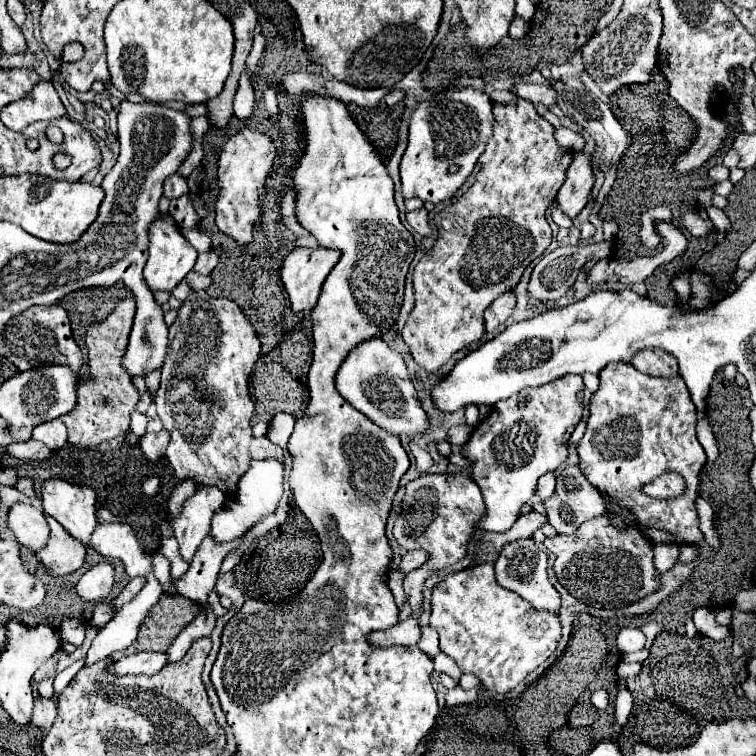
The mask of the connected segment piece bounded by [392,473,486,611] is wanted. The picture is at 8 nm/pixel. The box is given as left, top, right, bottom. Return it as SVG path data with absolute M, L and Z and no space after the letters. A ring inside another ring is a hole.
M444 473L444 475L420 475L418 479L406 485L406 493L402 499L402 511L394 523L394 539L402 551L424 549L428 553L428 561L406 573L404 577L404 593L414 611L422 607L422 587L428 577L436 571L454 565L468 553L468 541L476 529L478 519L486 513L480 487L468 477L460 473Z

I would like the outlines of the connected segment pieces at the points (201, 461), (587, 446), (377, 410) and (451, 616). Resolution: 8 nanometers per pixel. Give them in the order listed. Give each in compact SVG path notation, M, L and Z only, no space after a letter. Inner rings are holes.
M204 291L190 293L184 305L178 309L176 321L170 325L170 345L162 365L162 381L156 391L158 417L164 429L172 435L166 449L166 457L180 481L192 479L196 487L218 487L224 495L232 497L236 485L250 469L254 459L276 459L284 455L282 447L274 445L268 437L252 437L254 399L248 391L248 379L254 363L260 357L260 341L248 317L230 299L214 299Z
M610 363L602 369L600 389L590 399L590 417L586 425L586 433L578 443L580 469L586 479L602 493L614 497L624 507L628 507L636 519L640 531L654 543L698 543L702 533L698 529L698 513L694 509L694 499L698 497L698 473L706 461L706 453L696 439L694 433L694 413L696 407L690 399L686 383L682 377L650 377L636 371L630 363ZM662 473L678 473L686 489L678 497L654 499L642 493L642 487L652 483Z
M378 337L352 349L336 375L336 389L354 409L364 413L372 423L378 423L392 435L416 437L430 429L428 415L422 409L422 401L418 399L416 389L406 373L402 355L390 349Z
M482 563L476 567L468 567L456 573L446 575L432 591L432 613L430 613L430 627L434 627L440 635L440 649L448 657L452 657L464 673L476 675L488 691L494 693L508 693L520 681L526 679L536 667L540 667L558 647L562 637L562 627L558 615L552 613L534 613L526 601L518 595L510 593L496 585L494 565Z

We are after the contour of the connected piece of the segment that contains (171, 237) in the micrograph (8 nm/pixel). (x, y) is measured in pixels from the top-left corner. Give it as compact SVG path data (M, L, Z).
M162 213L152 221L150 229L150 247L148 247L148 263L144 267L144 279L152 291L172 291L194 267L198 259L198 251L188 243L188 239L182 235L180 225L174 221L170 213Z

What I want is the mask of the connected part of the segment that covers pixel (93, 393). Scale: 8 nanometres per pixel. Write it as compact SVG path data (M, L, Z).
M134 297L122 299L116 309L106 317L106 321L90 325L86 333L90 379L80 379L76 385L76 407L62 415L60 419L68 427L68 443L74 449L88 449L112 441L130 429L130 413L140 401L140 391L136 389L130 373L122 367L122 357L128 349L128 335L132 331L136 305Z

